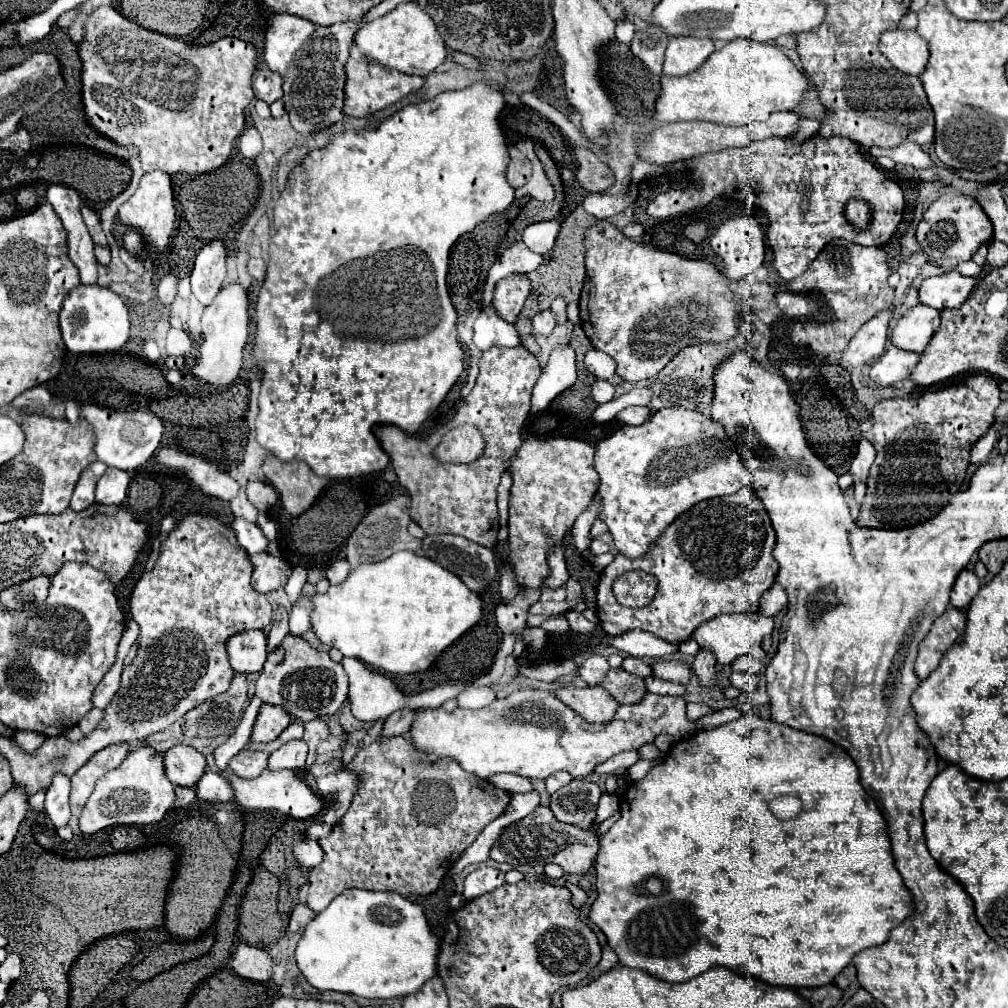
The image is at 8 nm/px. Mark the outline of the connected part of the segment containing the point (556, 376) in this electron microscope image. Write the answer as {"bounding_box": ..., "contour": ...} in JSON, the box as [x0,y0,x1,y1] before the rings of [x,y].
{"bounding_box":[531,344,577,416],"contour":[[[569,344],[559,346],[553,350],[547,368],[543,370],[541,378],[537,380],[533,388],[533,406],[531,406],[531,416],[537,412],[543,412],[551,400],[573,386],[577,380],[575,372],[575,352]]]}

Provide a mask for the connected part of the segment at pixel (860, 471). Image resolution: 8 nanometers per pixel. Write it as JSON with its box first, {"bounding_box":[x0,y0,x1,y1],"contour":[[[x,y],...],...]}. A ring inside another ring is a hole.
{"bounding_box":[851,438,875,480],"contour":[[[861,438],[859,442],[859,452],[851,464],[851,476],[853,478],[859,478],[859,480],[867,480],[867,474],[869,474],[869,468],[875,460],[875,448],[873,444],[867,440],[867,438]]]}

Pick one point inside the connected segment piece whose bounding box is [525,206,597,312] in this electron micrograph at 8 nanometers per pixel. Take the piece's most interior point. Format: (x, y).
(563, 274)

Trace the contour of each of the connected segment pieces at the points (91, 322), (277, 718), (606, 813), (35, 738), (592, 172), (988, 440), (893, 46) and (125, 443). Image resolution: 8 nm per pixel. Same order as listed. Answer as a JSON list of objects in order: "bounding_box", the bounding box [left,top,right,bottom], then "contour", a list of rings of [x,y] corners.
[{"bounding_box":[59,284,129,354],"contour":[[[79,284],[69,292],[59,312],[61,336],[73,354],[103,354],[117,352],[129,340],[129,312],[123,298],[103,286]]]},{"bounding_box":[251,704,291,742],"contour":[[[263,704],[251,730],[251,742],[273,742],[289,724],[291,716],[285,714],[285,710],[279,710],[279,706]]]},{"bounding_box":[591,794,619,832],"contour":[[[603,794],[601,800],[599,800],[599,806],[597,806],[597,816],[595,816],[591,826],[599,832],[599,824],[603,820],[607,820],[609,816],[613,816],[617,810],[619,810],[619,798],[613,796],[613,794]]]},{"bounding_box":[13,730,45,752],"contour":[[[21,730],[21,732],[17,732],[17,734],[13,736],[13,740],[15,740],[21,748],[25,748],[25,752],[33,752],[35,748],[41,746],[41,742],[43,742],[45,738],[43,738],[41,734],[37,734],[37,732]]]},{"bounding_box":[573,148,616,193],"contour":[[[573,148],[577,160],[577,182],[591,193],[600,193],[612,187],[616,178],[612,169],[587,148]]]},{"bounding_box":[971,428,997,464],"contour":[[[991,428],[985,436],[981,436],[981,438],[973,444],[973,448],[971,448],[971,462],[973,462],[973,464],[985,462],[985,460],[989,458],[989,454],[991,454],[995,442],[997,442],[997,438],[995,438],[993,428]]]},{"bounding_box":[881,30,929,74],"contour":[[[887,30],[881,34],[881,48],[887,60],[905,74],[921,74],[929,58],[929,44],[915,30]]]},{"bounding_box":[81,406,163,472],"contour":[[[81,406],[81,412],[85,418],[91,422],[97,444],[95,444],[95,454],[101,462],[107,466],[119,468],[123,472],[137,472],[157,450],[161,442],[161,432],[163,424],[157,416],[147,414],[147,412],[117,412],[101,406]]]}]

